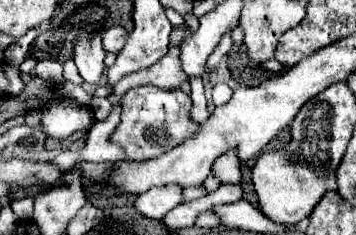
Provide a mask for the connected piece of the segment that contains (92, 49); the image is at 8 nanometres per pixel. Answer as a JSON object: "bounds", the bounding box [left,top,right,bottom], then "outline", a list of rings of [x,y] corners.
{"bounds":[73,29,107,83],"outline":[[[77,29],[77,43],[73,49],[73,61],[81,73],[81,77],[89,83],[99,83],[103,75],[103,59],[107,55],[101,35],[97,31]]]}

